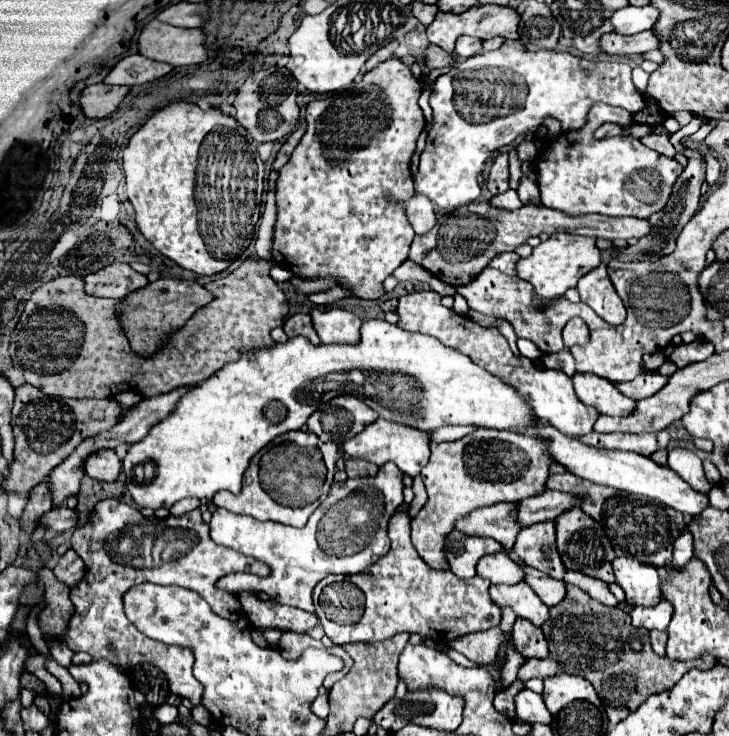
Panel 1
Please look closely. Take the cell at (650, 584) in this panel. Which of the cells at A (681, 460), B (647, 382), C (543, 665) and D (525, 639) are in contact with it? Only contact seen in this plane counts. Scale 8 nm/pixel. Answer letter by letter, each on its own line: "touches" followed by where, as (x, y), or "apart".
A: apart
B: apart
C: apart
D: apart

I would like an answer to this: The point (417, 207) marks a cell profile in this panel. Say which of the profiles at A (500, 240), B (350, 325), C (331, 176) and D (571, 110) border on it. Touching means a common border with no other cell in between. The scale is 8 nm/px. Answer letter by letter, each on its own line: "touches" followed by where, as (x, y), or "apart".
A: touches (430, 229)
B: apart
C: touches (408, 219)
D: touches (428, 198)

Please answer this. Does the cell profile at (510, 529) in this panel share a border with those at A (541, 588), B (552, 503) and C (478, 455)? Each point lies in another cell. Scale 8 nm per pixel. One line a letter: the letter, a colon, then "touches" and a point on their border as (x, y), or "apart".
A: apart
B: touches (516, 516)
C: touches (485, 506)

